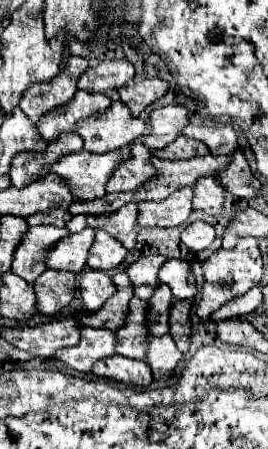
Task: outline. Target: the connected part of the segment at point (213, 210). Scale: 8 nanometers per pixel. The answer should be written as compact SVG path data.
M202 177L194 187L194 203L192 207L196 211L204 211L212 217L222 215L224 211L224 187L218 183L216 177Z

